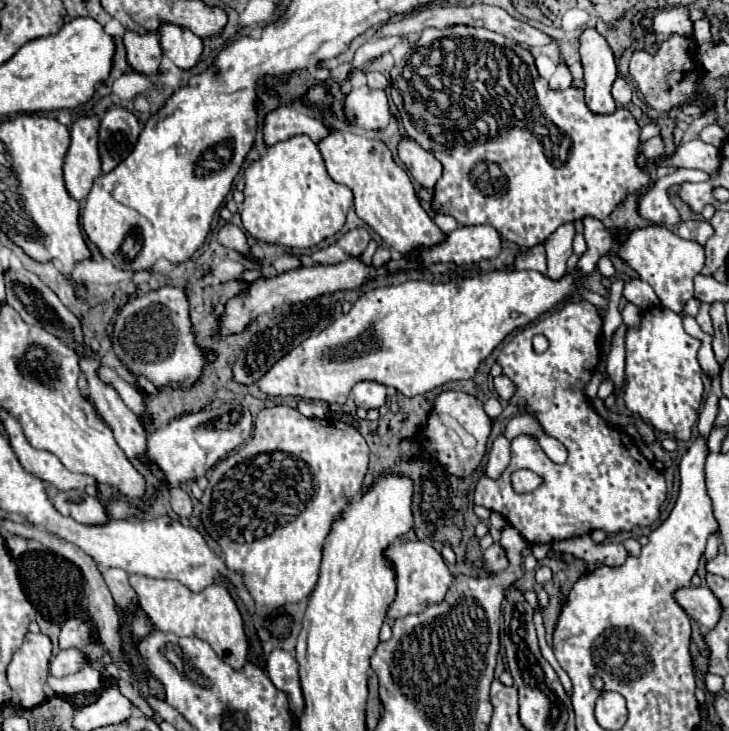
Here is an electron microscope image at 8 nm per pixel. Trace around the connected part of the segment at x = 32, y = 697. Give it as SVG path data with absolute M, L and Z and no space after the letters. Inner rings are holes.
M27 634L21 650L13 654L7 668L9 686L19 698L21 708L33 708L45 702L45 686L49 674L51 640L45 634Z

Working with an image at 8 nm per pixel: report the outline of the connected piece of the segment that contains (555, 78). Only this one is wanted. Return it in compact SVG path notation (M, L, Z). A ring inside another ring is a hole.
M559 64L557 70L555 70L555 74L549 80L549 88L551 90L565 90L565 88L571 86L571 80L573 78L571 78L571 72L569 72L567 64Z

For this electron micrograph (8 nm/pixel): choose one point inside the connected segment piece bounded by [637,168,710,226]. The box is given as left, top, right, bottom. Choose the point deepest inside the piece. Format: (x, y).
(655, 205)

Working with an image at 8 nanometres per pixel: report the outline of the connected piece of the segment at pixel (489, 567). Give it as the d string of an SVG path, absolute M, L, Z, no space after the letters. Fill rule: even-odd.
M493 544L483 552L483 570L487 574L497 574L497 572L503 572L505 568L507 568L507 558L499 544Z

